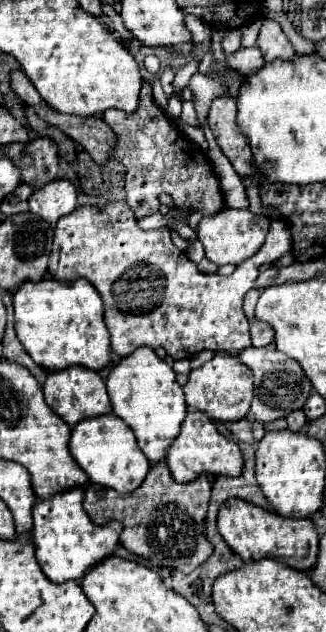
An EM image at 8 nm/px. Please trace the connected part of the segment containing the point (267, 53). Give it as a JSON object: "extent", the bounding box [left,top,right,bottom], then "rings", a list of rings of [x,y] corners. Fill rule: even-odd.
{"extent":[257,19,295,63],"rings":[[[267,19],[261,27],[257,47],[263,53],[267,63],[273,59],[293,59],[295,57],[295,51],[291,47],[287,35],[281,31],[281,25],[271,19]]]}

